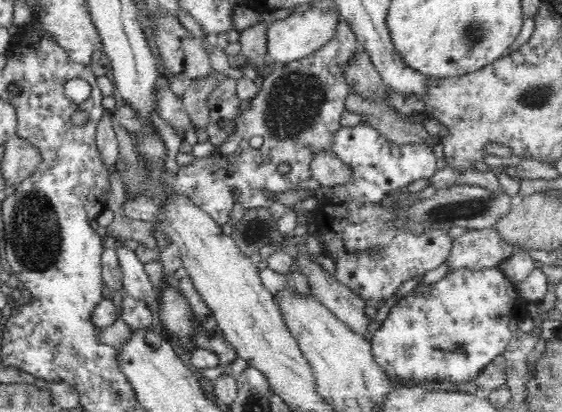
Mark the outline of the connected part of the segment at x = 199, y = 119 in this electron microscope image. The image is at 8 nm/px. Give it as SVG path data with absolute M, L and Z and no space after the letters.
M214 72L209 79L192 80L187 83L184 96L181 96L186 114L189 118L189 126L192 128L208 128L210 126L208 95L212 89L228 75Z

